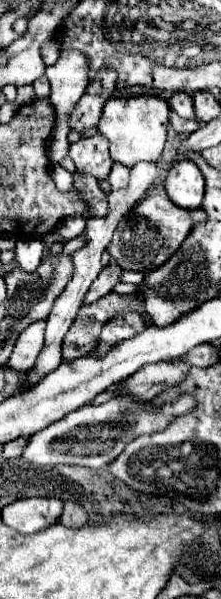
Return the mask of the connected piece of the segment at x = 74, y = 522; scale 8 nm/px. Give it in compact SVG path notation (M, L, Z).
M65 500L63 502L63 514L61 514L59 522L69 526L69 528L85 526L89 522L89 514L85 512L85 508L77 500Z

